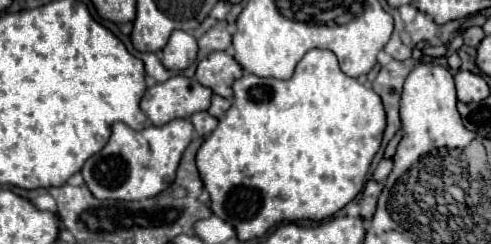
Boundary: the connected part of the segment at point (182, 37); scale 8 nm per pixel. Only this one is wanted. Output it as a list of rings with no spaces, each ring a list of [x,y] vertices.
[[[173,31],[167,45],[161,51],[161,63],[169,71],[187,69],[197,57],[197,41],[185,31]]]

